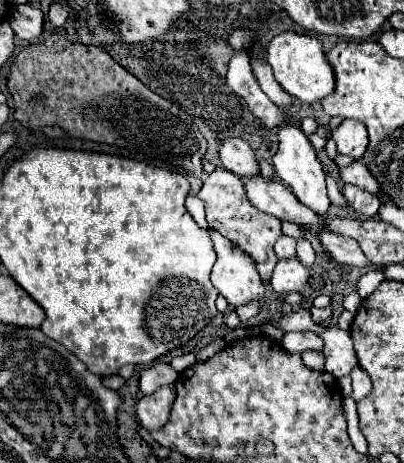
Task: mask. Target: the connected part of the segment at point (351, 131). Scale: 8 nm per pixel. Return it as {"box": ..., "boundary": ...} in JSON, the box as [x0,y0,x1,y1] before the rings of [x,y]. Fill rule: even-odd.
{"box":[331,119,369,159],"boundary":[[[345,119],[333,133],[331,137],[335,139],[337,143],[337,151],[343,153],[343,155],[351,155],[355,159],[361,159],[365,149],[367,149],[367,143],[369,143],[369,137],[367,137],[367,129],[361,121],[355,121],[355,119]]]}

